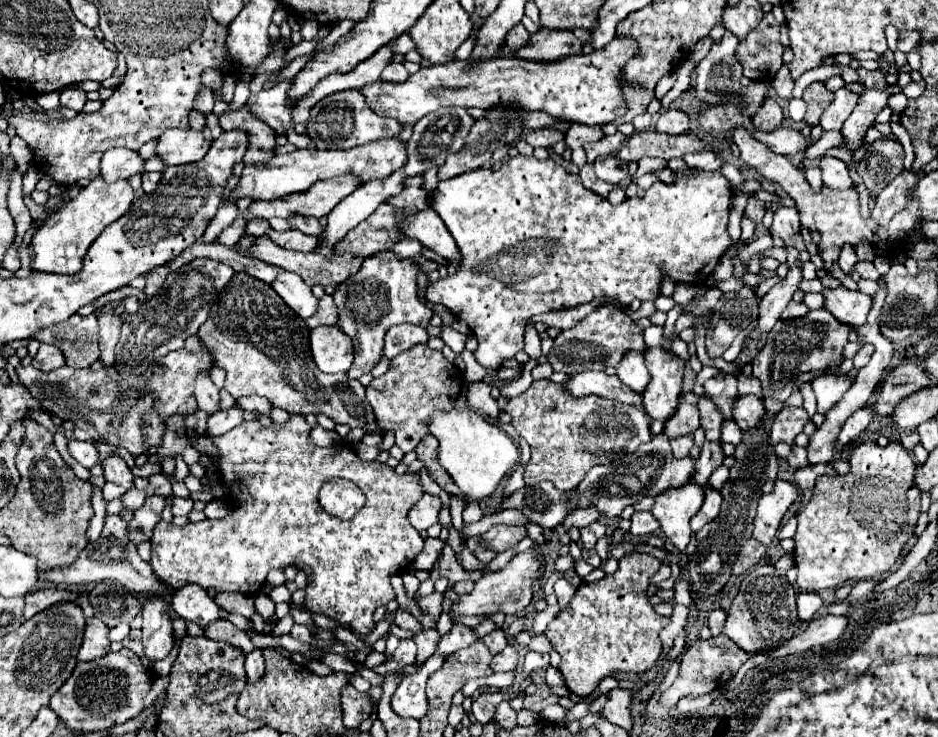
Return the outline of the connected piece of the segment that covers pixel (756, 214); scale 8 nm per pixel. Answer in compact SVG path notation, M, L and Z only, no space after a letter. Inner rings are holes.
M748 195L746 217L750 217L754 223L760 223L760 221L762 221L762 217L764 217L764 211L766 211L766 205L764 205L764 201L756 199L754 195Z

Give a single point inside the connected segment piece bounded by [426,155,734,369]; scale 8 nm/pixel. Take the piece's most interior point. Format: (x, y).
(533, 239)

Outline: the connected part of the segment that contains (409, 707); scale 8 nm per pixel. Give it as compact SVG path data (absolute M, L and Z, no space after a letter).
M434 655L424 663L420 673L402 679L402 683L398 685L398 689L392 695L392 709L400 717L422 719L422 715L426 715L426 711L428 711L428 701L426 701L426 693L424 693L426 679L434 669L438 669L442 665L442 661L444 661L444 657Z

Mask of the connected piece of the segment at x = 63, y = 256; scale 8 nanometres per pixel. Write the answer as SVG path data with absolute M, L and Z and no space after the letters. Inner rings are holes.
M102 175L92 179L84 189L80 189L78 197L72 199L64 209L56 211L34 235L34 251L36 259L30 263L32 271L50 271L50 273L74 273L82 269L82 257L88 247L98 239L98 235L116 219L120 219L132 205L134 189L128 179L120 179L114 183L106 183Z

